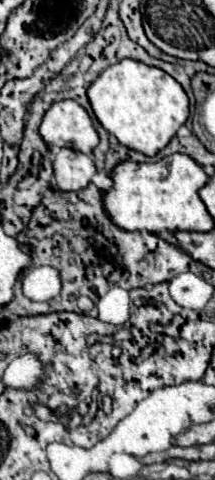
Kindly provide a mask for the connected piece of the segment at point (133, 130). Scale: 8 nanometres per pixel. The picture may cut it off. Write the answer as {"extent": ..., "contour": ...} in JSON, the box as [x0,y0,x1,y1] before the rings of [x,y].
{"extent":[87,59,189,155],"contour":[[[123,59],[107,67],[91,83],[87,97],[97,121],[115,135],[121,145],[143,155],[161,151],[189,115],[189,99],[183,87],[165,71],[135,59]]]}

